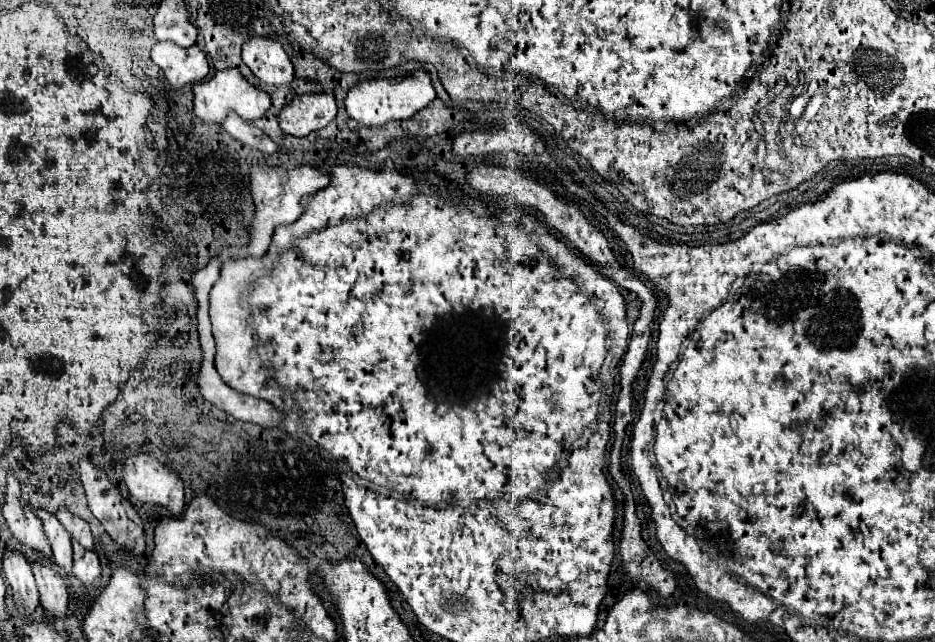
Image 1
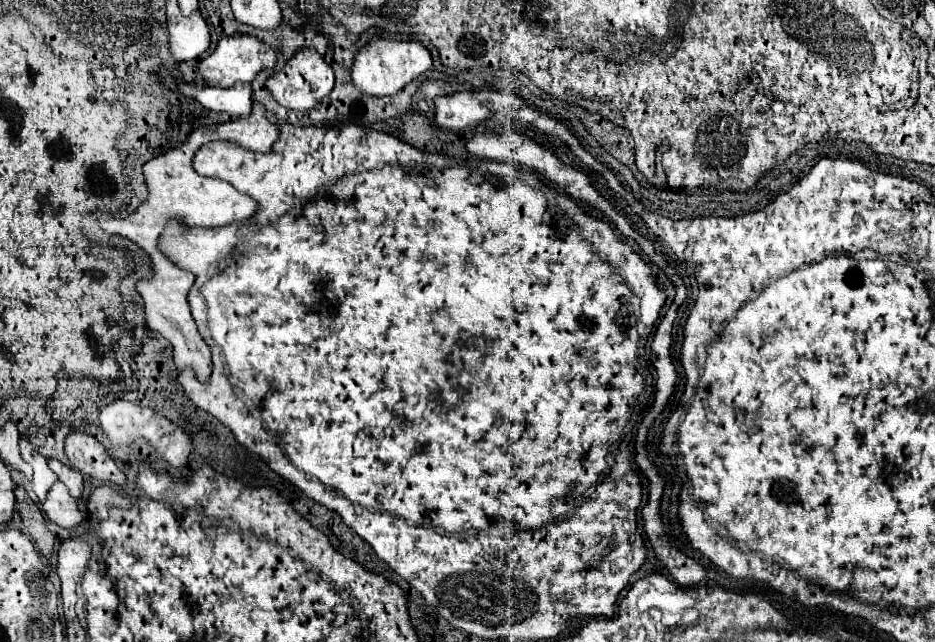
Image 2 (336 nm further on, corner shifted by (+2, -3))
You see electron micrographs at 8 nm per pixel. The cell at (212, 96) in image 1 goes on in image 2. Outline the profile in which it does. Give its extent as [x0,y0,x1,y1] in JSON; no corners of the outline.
[199,35,275,87]

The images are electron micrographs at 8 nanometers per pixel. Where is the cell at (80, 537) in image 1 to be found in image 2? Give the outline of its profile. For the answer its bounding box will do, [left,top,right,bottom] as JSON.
[49,459,83,499]

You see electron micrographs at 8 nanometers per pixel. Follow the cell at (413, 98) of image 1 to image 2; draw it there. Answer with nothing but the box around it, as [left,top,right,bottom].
[351,37,433,97]

